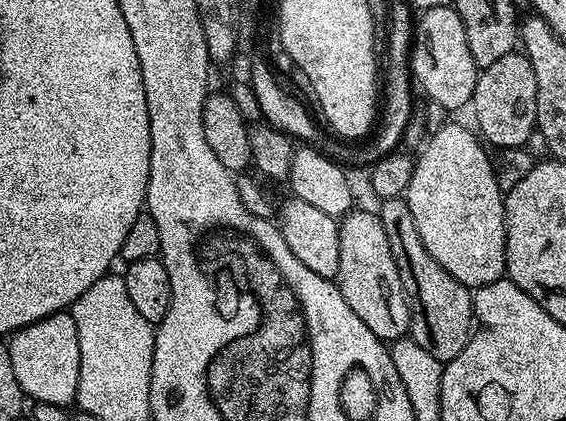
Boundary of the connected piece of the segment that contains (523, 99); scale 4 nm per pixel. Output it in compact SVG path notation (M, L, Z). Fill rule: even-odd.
M516 51L497 59L497 63L489 63L489 67L479 69L469 109L475 112L478 132L488 146L495 145L496 150L526 146L531 133L533 137L537 129L537 75L527 54Z

